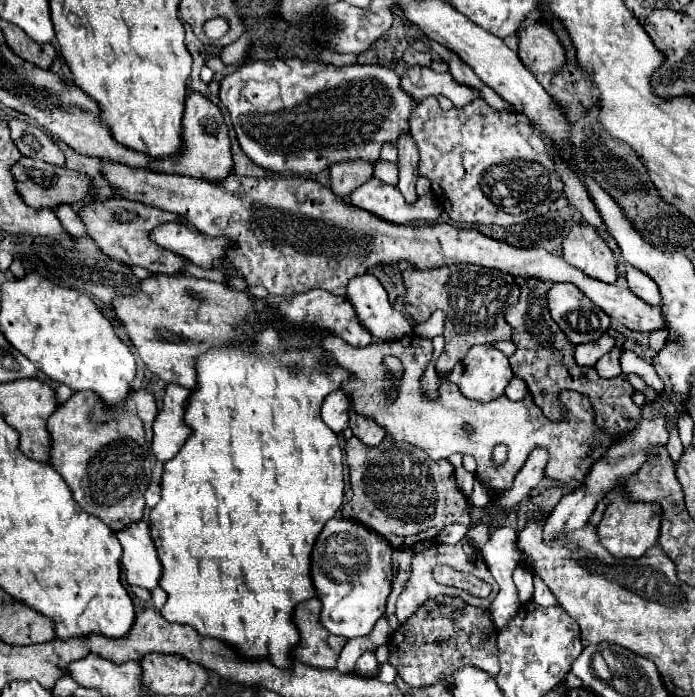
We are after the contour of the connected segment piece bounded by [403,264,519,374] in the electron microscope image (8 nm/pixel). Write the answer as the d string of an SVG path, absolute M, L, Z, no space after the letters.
M457 264L435 270L403 272L403 284L407 288L405 308L417 324L427 322L435 310L445 312L445 350L437 358L435 366L439 374L449 374L453 366L463 360L471 346L511 340L513 336L513 328L509 328L505 320L505 308L517 302L519 286L515 284L515 278L507 272L481 268L475 264Z

